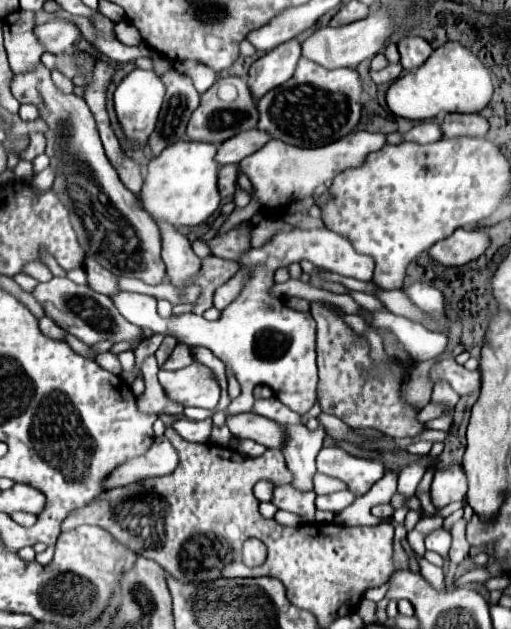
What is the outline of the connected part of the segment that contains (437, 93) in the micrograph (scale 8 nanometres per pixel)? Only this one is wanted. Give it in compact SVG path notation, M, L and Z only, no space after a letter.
M448 41L438 47L418 71L406 73L394 81L386 93L386 103L398 117L424 121L446 113L478 113L490 103L492 95L494 85L490 69L470 49Z

